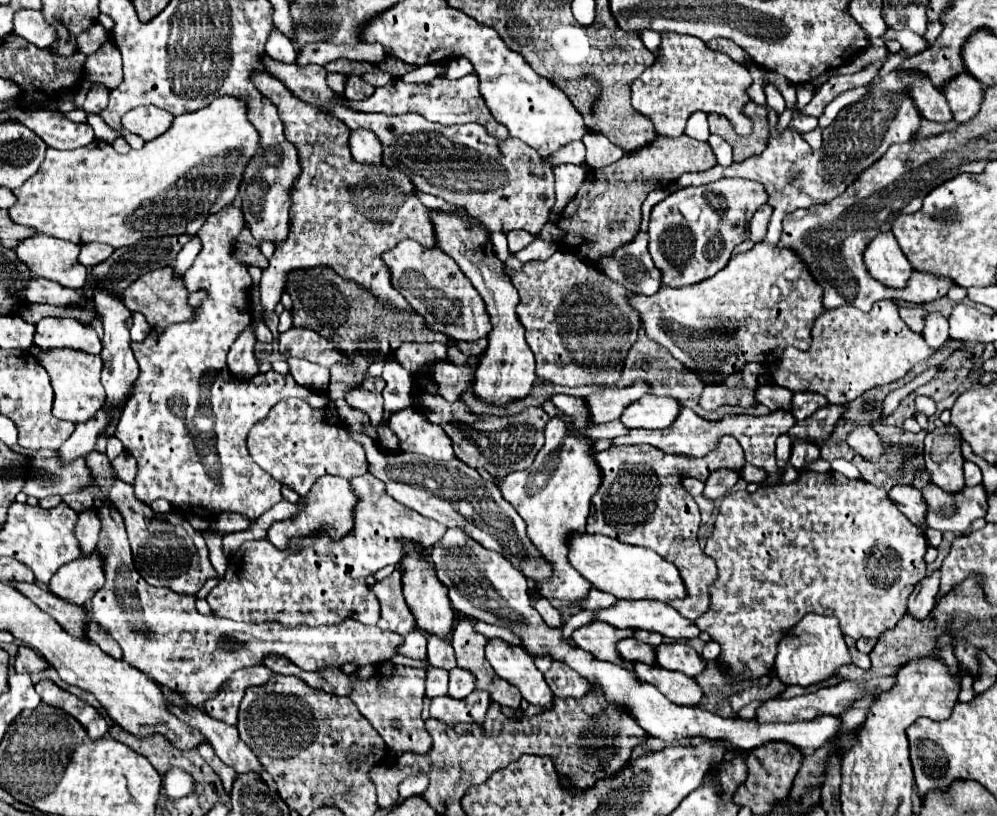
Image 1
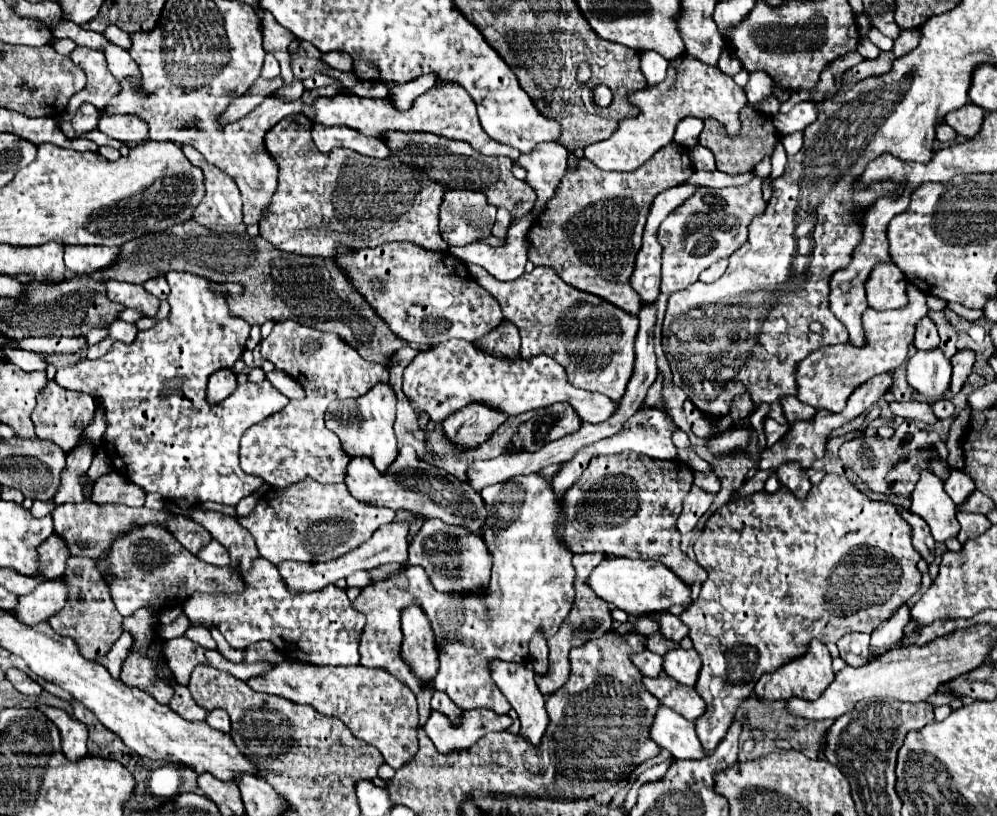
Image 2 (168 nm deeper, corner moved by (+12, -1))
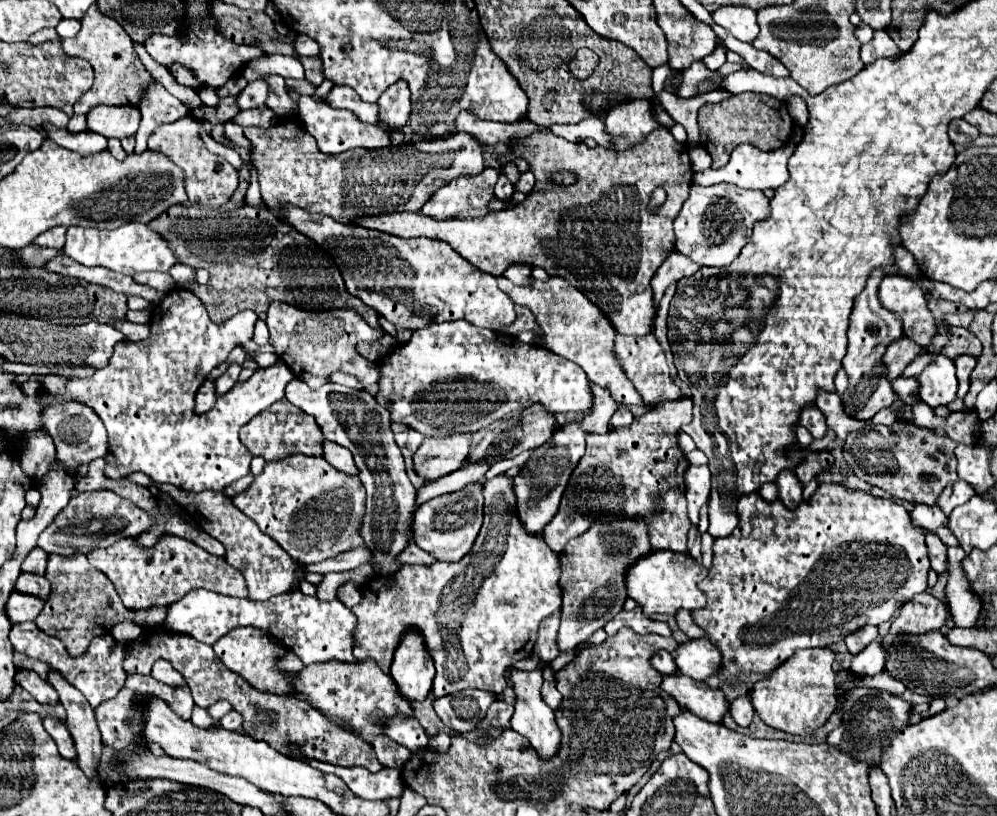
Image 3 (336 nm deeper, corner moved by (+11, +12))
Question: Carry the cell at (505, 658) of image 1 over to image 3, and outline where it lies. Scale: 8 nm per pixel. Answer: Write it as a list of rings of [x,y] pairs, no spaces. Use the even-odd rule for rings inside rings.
[[[539,662],[537,669],[533,672],[525,672],[525,670],[519,670],[519,668],[509,668],[509,680],[511,680],[511,688],[515,690],[517,694],[517,700],[515,700],[515,714],[511,718],[511,728],[515,732],[519,732],[521,736],[525,736],[531,746],[539,752],[541,758],[549,758],[557,752],[559,748],[559,742],[561,742],[561,734],[559,734],[559,728],[555,724],[555,714],[553,710],[545,704],[545,700],[541,698],[541,684],[543,684],[543,678],[541,678],[541,672],[544,662]]]

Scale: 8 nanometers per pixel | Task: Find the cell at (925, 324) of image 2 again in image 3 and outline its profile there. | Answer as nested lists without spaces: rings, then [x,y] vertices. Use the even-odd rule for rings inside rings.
[[[951,326],[951,328],[947,330],[947,334],[951,334],[951,336],[949,336],[947,344],[941,348],[941,354],[951,356],[951,358],[955,358],[955,356],[959,356],[959,354],[979,356],[979,352],[981,352],[981,342],[979,342],[967,328],[955,328],[955,326]]]

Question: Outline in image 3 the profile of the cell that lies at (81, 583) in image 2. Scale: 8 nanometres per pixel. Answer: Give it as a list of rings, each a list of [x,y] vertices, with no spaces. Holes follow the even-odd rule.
[[[85,554],[75,556],[51,556],[47,562],[45,578],[51,582],[51,596],[47,598],[41,614],[35,618],[35,624],[55,636],[65,644],[71,656],[81,656],[83,650],[91,644],[91,640],[99,634],[107,634],[115,624],[123,620],[133,620],[139,626],[161,626],[165,622],[165,608],[147,608],[147,610],[129,610],[119,602],[119,594],[111,586],[111,580],[101,572],[95,570]]]

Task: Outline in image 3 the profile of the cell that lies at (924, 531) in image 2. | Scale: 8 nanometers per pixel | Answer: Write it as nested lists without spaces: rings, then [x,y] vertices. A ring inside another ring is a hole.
[[[929,532],[927,534],[927,550],[929,550],[929,560],[931,560],[931,568],[941,574],[945,570],[945,558],[947,558],[947,546],[941,542],[941,538],[937,538],[937,534]]]

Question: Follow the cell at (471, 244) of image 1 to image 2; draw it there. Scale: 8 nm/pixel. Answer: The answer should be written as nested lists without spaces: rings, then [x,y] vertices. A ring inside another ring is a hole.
[[[472,403],[462,411],[450,415],[442,423],[442,431],[446,439],[454,445],[454,449],[460,453],[466,449],[480,447],[504,421],[504,413],[484,407],[480,403]]]

